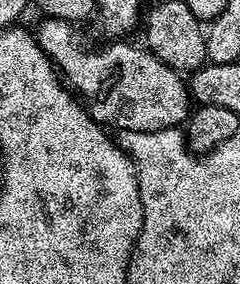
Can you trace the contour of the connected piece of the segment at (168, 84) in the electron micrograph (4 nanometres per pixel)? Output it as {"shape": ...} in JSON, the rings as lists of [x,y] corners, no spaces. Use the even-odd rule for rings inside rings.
{"shape":[[[47,16],[41,20],[36,28],[38,45],[99,125],[115,125],[118,131],[156,131],[181,126],[190,116],[192,98],[183,74],[156,59],[149,49],[141,44],[129,45],[126,39],[114,39],[106,43],[110,45],[89,49],[74,34],[71,22]]]}

